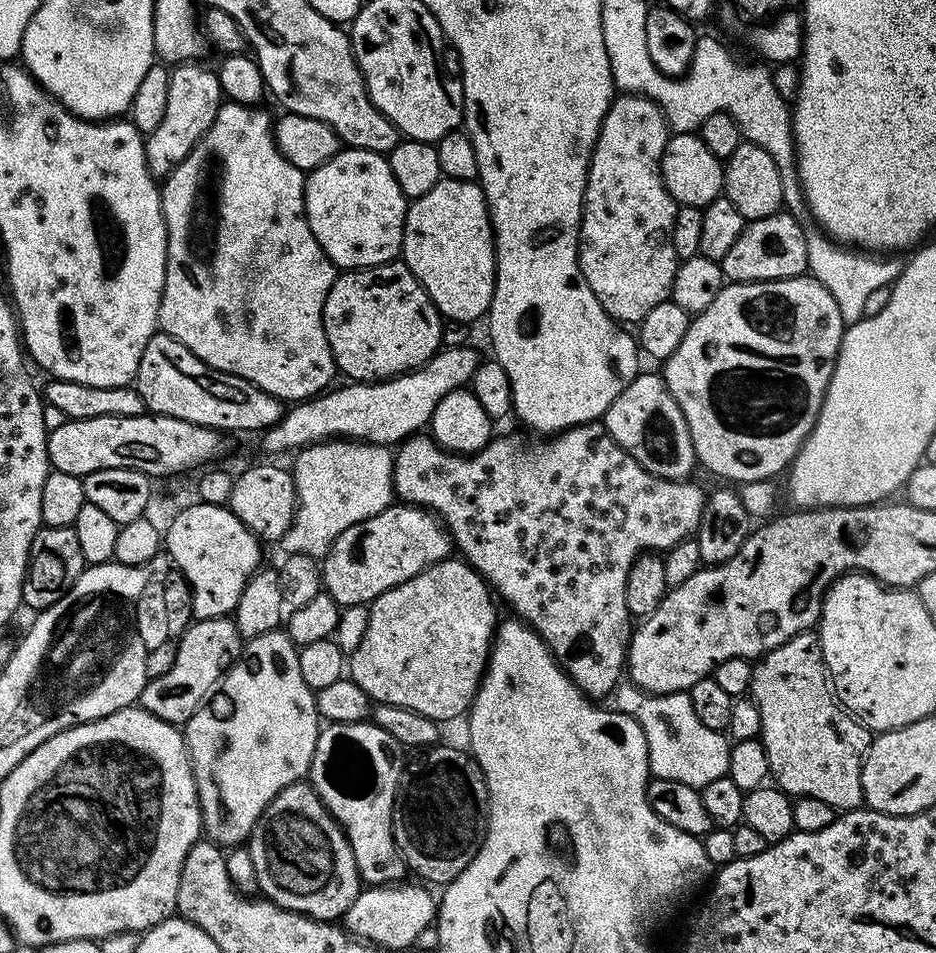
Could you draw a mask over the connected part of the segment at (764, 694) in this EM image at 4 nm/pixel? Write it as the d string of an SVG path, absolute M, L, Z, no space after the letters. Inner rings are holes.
M809 630L798 634L759 657L752 670L750 696L762 714L762 730L758 738L764 743L766 758L769 759L769 773L775 787L793 798L821 799L840 812L853 812L864 804L862 766L874 736L836 699L828 678L819 631Z

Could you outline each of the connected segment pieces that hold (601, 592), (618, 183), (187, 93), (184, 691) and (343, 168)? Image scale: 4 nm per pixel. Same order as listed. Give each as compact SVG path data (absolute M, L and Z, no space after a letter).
M593 422L591 424L579 424L573 428L565 428L563 432L555 433L552 440L547 444L547 439L536 438L531 444L524 436L500 436L493 435L482 450L468 455L448 452L440 447L431 435L417 434L408 437L395 449L392 462L392 490L397 501L411 504L418 508L427 508L442 521L455 551L482 577L484 583L501 601L512 604L517 617L539 634L546 642L546 646L552 651L553 656L560 663L561 668L568 673L568 677L584 691L589 698L600 698L596 696L611 697L615 693L616 685L621 683L626 672L626 661L628 659L628 642L632 639L634 631L634 617L626 606L626 578L630 578L630 566L634 566L636 557L646 553L654 552L663 554L673 548L678 542L689 539L700 526L700 519L704 513L704 501L706 499L705 489L692 484L691 479L667 480L650 474L614 438L603 423Z
M631 94L617 95L613 99L610 110L602 122L600 133L598 134L598 142L596 143L596 148L592 151L592 161L588 167L588 181L586 182L586 194L584 195L584 213L580 219L580 272L586 278L586 282L590 282L590 290L594 290L594 294L598 298L598 302L602 302L606 314L624 326L639 325L640 320L646 318L646 314L650 314L650 310L654 310L654 306L658 306L658 302L667 300L672 295L674 274L676 273L678 263L676 251L674 250L674 218L676 217L678 205L676 199L671 196L664 185L662 166L660 165L669 135L668 119L664 117L662 110L653 100L647 100L645 96L634 96Z
M189 62L173 67L170 72L170 95L166 102L166 114L153 132L147 133L144 141L146 162L153 176L167 177L194 150L194 146L210 130L222 103L220 77L200 62Z
M215 616L209 620L196 620L189 623L188 627L184 629L184 635L180 637L180 645L176 648L176 657L170 670L166 670L158 678L154 678L146 686L146 690L142 690L138 701L139 707L145 708L147 712L158 718L162 718L167 724L177 726L187 724L188 719L196 713L216 685L219 684L226 666L231 666L240 659L241 647L242 637L235 619L228 616Z
M341 147L330 162L322 162L322 166L307 173L304 181L304 213L310 222L310 230L314 238L318 238L318 246L322 246L322 250L340 270L393 263L404 247L404 219L408 206L409 201L402 194L398 182L394 182L390 162L383 152Z

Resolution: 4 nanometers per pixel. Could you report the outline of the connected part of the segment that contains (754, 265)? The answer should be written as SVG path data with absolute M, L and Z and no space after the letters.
M787 210L775 212L766 218L747 221L742 234L738 234L738 242L734 242L726 258L719 261L725 281L733 284L753 284L805 275L808 272L807 237L799 220Z

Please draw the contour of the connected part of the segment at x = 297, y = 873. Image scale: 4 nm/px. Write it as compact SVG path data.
M297 782L285 786L256 820L246 847L254 858L254 874L258 874L260 892L291 912L301 912L313 916L315 920L336 922L362 890L360 871L354 862L350 842L340 829L340 823L326 810L322 798L311 783Z

